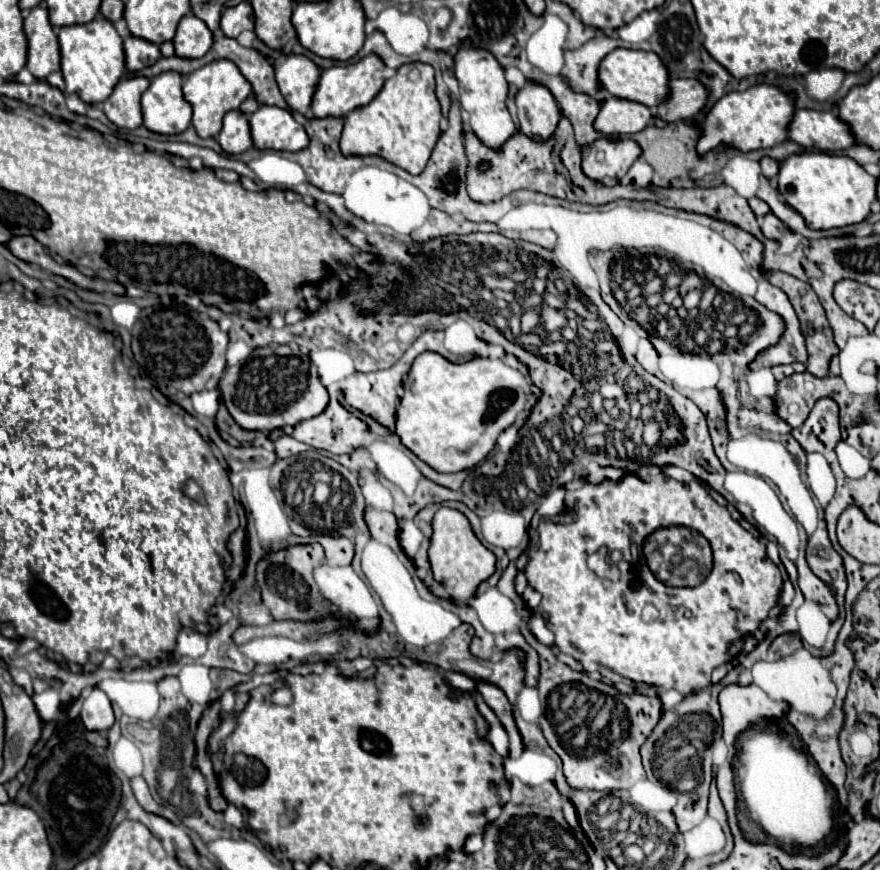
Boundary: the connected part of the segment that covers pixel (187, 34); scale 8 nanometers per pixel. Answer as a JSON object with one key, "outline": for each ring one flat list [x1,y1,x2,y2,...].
{"outline":[[193,14,181,18,173,38,175,54,181,58,201,58,213,44,213,34,203,20]]}

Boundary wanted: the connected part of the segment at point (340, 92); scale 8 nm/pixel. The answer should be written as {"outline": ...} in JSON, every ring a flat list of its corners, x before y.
{"outline":[[369,54,369,56,361,58,359,62,345,64,345,66,331,66,331,68,323,70,317,92,313,96,313,104,311,104,311,110,313,110,315,118,347,116,353,108,369,104,379,94,379,90,383,88,385,80,375,76,375,72,381,70,381,68,385,68,383,60,377,54]]}

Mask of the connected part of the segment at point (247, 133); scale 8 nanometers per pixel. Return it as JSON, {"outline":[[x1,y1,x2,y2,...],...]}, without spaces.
{"outline":[[231,110,223,118,223,130,219,134,219,144,227,154,241,154,253,146,249,120,241,110]]}

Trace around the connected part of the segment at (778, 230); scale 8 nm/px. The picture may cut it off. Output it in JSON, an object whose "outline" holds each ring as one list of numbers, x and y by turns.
{"outline":[[769,212,769,214,765,214,765,216,761,218,761,232,763,232,765,238,779,240,779,238,783,236,785,230,787,230,785,224,783,224,783,222,773,214,773,212]]}

